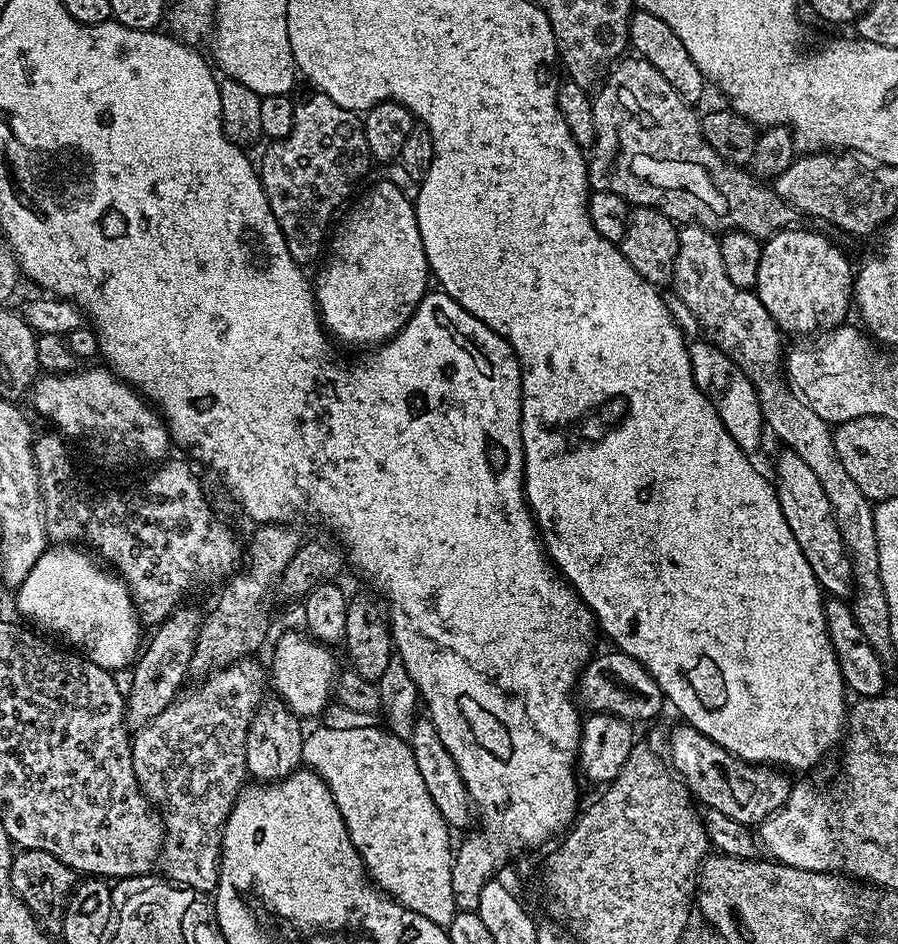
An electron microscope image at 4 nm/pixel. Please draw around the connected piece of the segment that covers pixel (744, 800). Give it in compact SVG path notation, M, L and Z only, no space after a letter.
M680 722L677 725L668 736L667 759L671 771L684 781L685 788L705 809L713 808L742 825L759 826L788 803L793 785L788 784L783 771L772 766L748 764L731 756L725 748L718 746L718 742L688 724Z

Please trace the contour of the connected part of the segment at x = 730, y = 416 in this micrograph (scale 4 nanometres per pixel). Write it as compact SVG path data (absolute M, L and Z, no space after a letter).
M711 342L689 343L688 357L692 359L694 382L708 395L714 410L718 410L718 418L722 418L722 426L730 430L730 438L738 442L743 452L755 453L755 448L760 444L760 431L765 431L766 421L751 378L722 349Z

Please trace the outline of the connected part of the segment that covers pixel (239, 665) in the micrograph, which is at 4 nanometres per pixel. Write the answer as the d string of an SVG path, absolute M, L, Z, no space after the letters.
M245 658L227 663L223 667L217 668L215 671L208 673L199 681L197 688L189 687L187 690L181 691L175 700L172 700L162 714L158 714L158 718L154 718L145 724L131 737L132 745L132 761L134 762L134 774L138 778L138 782L142 786L142 790L146 793L149 801L158 809L160 818L164 822L164 846L162 849L162 868L164 864L164 872L169 881L175 882L180 886L187 886L203 892L212 894L216 891L216 885L220 882L220 847L222 846L222 838L224 837L224 825L228 823L228 816L232 813L232 808L236 804L236 798L240 795L246 784L246 742L248 741L248 731L252 725L252 720L256 716L256 711L260 709L262 701L265 699L264 680L266 684L266 672L260 669L260 664L256 658Z

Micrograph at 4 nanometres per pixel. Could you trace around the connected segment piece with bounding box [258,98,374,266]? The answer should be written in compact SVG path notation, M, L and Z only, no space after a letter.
M315 99L309 102L305 112L303 109L303 118L296 119L292 133L284 140L271 141L264 157L258 160L260 181L266 190L270 210L274 210L274 218L278 218L278 226L284 231L290 254L301 266L309 266L316 259L316 263L321 259L326 248L326 237L330 232L328 223L331 222L336 207L351 194L352 187L367 174L368 167L373 167L374 164L366 142L363 119L332 100Z

